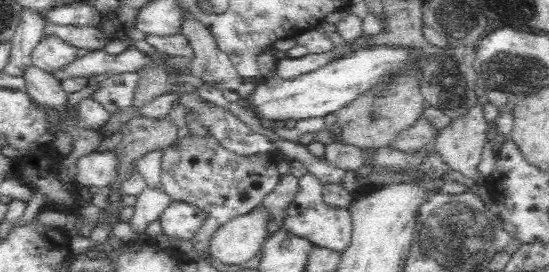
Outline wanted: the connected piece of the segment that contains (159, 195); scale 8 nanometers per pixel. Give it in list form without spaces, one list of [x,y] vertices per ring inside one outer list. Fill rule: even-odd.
[[[147,186],[137,196],[134,205],[134,214],[128,223],[139,236],[144,236],[145,227],[152,220],[159,219],[161,213],[172,201],[170,196],[160,186]]]

